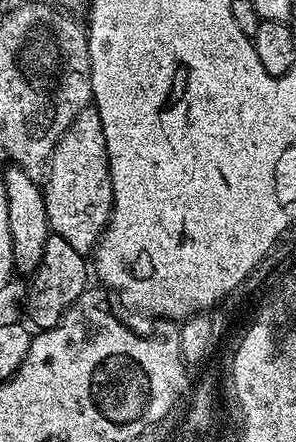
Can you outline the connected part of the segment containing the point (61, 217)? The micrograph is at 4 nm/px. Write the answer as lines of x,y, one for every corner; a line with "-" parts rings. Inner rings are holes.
91,106
80,110
72,126
68,126
60,142
56,142
44,177
44,195
51,233
64,238
72,250
93,253
114,205
104,126
97,108

